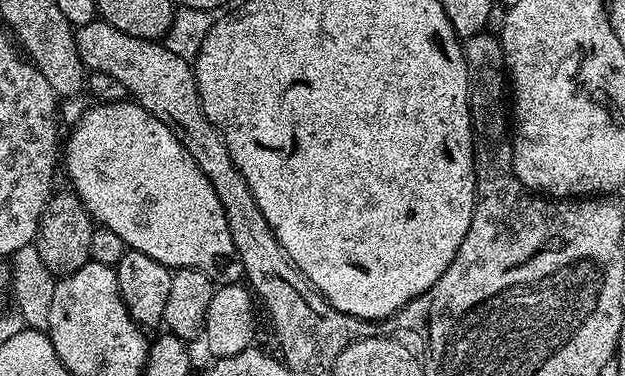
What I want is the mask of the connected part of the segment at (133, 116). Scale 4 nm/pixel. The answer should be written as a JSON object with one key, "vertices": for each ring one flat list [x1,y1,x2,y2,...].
{"vertices":[[136,101,98,102,93,106,97,107,83,112,81,120,74,125,69,140,66,143,64,140,63,167,64,170,65,167,69,170,69,179,73,182,71,191,81,199,94,224,111,229,111,233,119,233,119,237,123,237,126,248,139,253,147,253,147,257,159,261,164,267,170,269,197,267,200,271,205,271,207,277,213,280,214,284,240,284,243,279,243,272,239,261,239,253,235,249,235,241,231,241,231,229,227,225,227,217,223,211,223,205,219,201,219,193,215,193,215,189,211,187,211,181,207,181,203,169,199,169,195,157,191,157,191,153,187,153,187,149,179,141,179,137,175,137,175,133,171,133,171,129,167,129,167,125,163,125,163,121,159,121,159,117,147,113,147,109,143,109,140,103]]}

